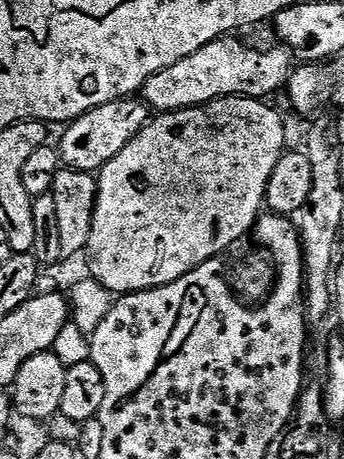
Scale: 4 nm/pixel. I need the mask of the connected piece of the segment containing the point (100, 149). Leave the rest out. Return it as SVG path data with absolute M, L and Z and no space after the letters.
M130 97L127 99L118 99L115 103L108 103L103 107L96 107L88 112L83 117L74 120L64 128L65 136L61 139L61 147L59 146L59 154L62 164L70 171L87 171L90 173L100 172L101 168L114 159L118 153L124 149L128 143L132 142L134 138L151 120L151 111L144 102L136 103L136 98Z

